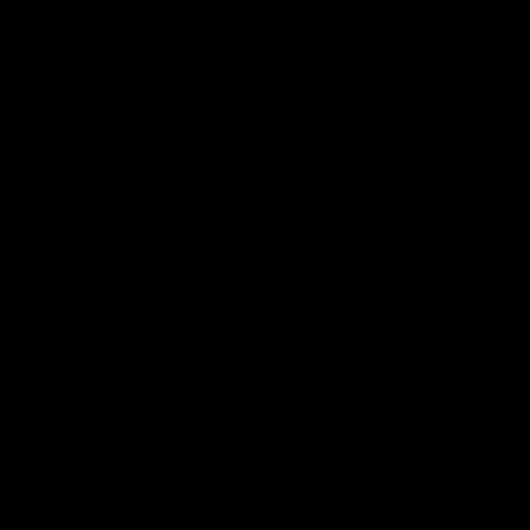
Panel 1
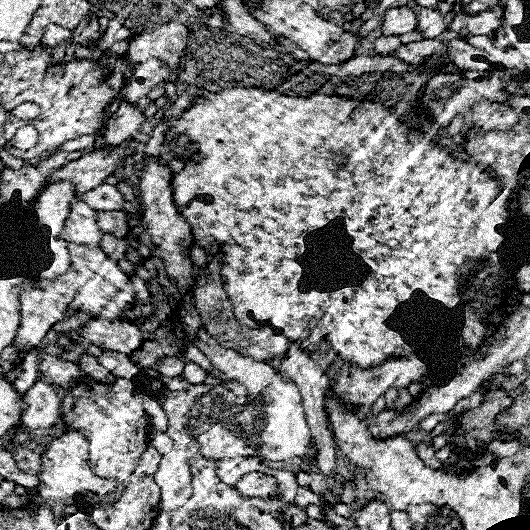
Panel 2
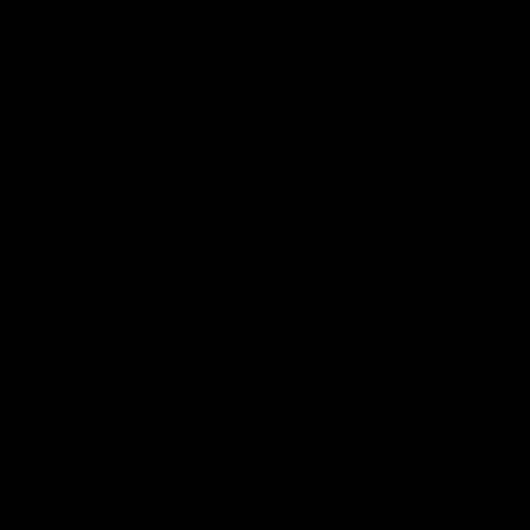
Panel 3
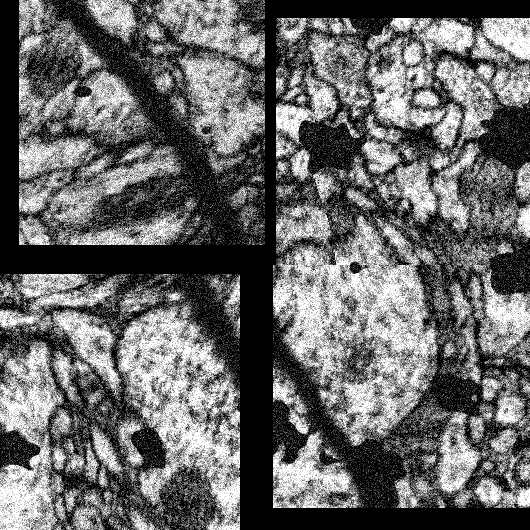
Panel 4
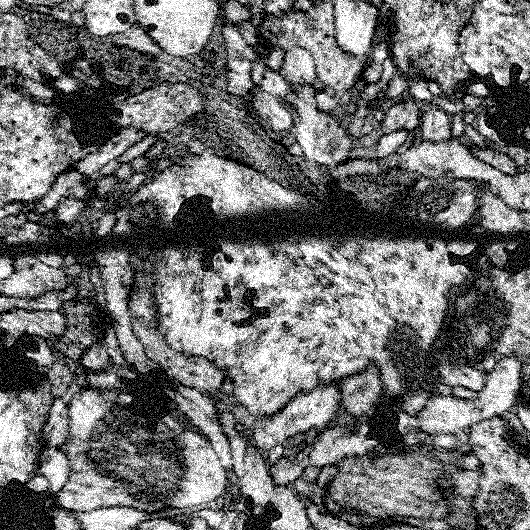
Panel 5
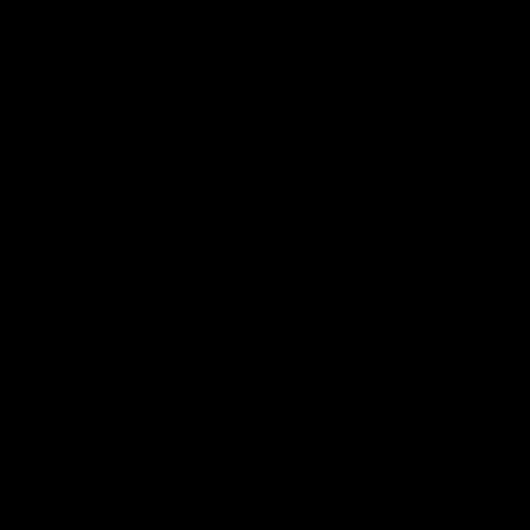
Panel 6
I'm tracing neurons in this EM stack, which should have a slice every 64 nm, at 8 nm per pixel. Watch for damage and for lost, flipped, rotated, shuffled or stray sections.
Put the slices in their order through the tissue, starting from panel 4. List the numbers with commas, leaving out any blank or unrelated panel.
4, 2, 5

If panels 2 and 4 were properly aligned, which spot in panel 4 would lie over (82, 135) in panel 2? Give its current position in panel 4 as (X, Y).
(374, 115)

